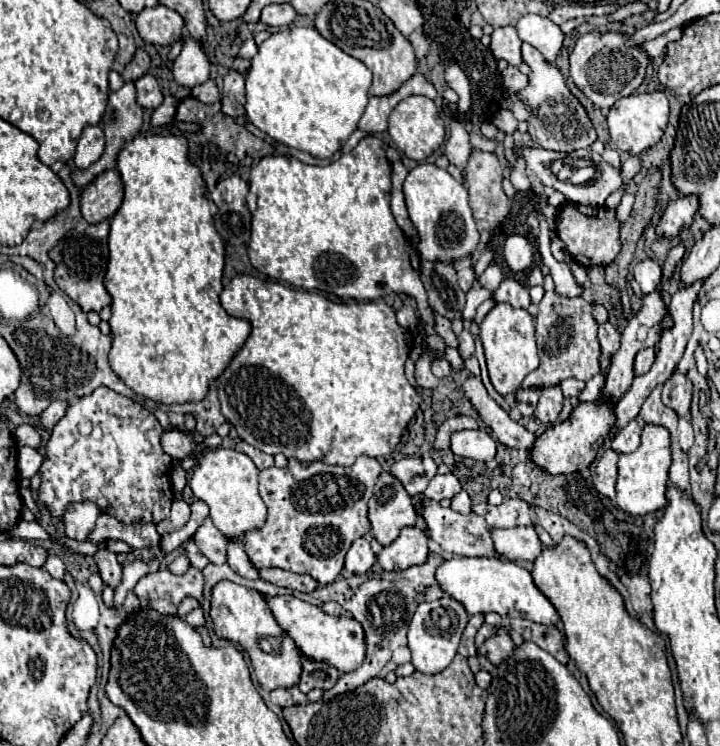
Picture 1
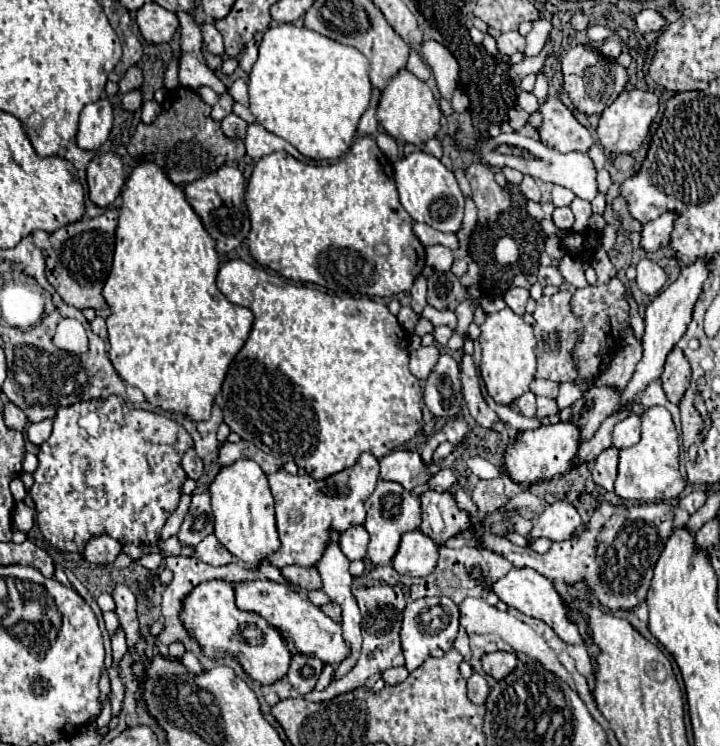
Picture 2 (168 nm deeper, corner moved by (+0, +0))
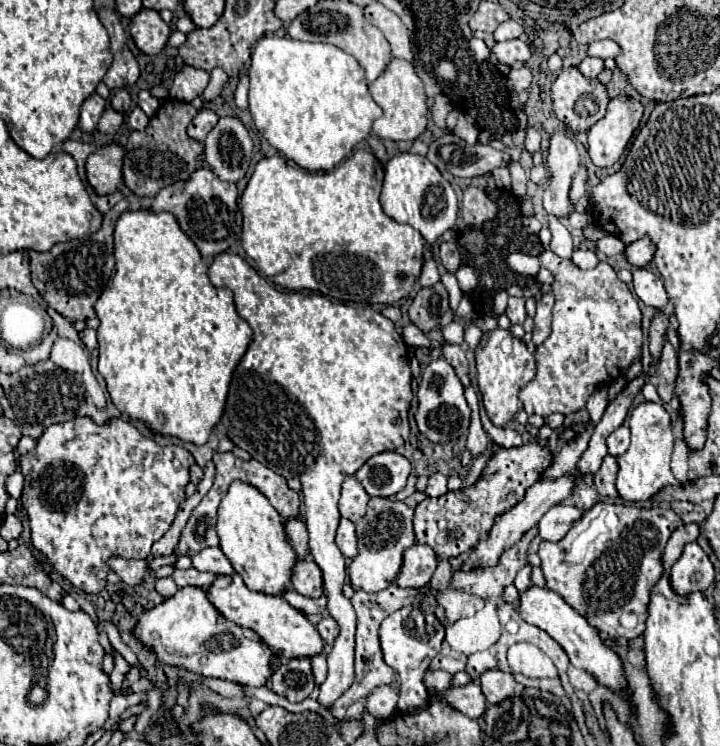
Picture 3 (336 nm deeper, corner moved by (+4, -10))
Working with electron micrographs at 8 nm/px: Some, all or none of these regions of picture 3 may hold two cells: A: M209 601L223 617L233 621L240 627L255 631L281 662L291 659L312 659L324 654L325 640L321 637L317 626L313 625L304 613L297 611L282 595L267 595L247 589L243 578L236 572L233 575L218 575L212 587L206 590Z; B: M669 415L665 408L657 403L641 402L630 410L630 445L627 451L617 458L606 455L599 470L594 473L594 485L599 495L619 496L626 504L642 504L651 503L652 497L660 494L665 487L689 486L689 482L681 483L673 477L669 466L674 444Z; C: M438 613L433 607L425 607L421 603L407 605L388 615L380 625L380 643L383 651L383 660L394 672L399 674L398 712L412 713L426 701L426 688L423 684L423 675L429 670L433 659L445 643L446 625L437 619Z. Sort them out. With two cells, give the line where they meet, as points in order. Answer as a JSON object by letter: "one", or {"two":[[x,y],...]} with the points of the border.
{"A":"one","B":{"two":[[616,458],[615,488],[618,495]]},"C":"one"}

